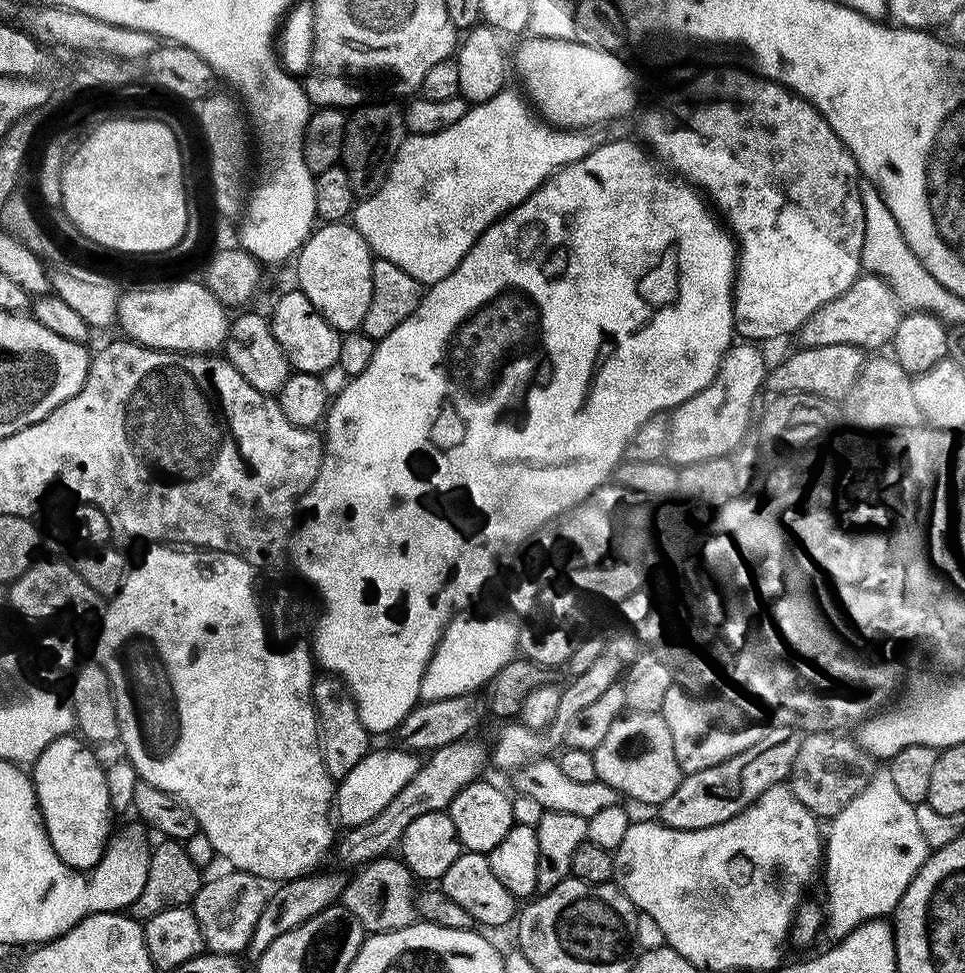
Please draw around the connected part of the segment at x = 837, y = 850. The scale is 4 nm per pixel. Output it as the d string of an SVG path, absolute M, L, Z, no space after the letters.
M876 770L873 771L867 786L837 816L831 817L830 824L832 824L832 829L829 832L827 829L826 832L826 866L828 862L828 870L826 872L828 878L828 920L826 916L826 928L833 932L833 937L843 938L849 936L865 920L878 920L893 913L895 907L900 904L902 894L910 886L911 880L915 878L923 864L928 861L930 849L926 838L922 834L922 830L918 826L916 809L917 805L906 802L906 798L902 798L902 794L898 794L898 789L894 786L894 781L890 779L890 774L887 770Z

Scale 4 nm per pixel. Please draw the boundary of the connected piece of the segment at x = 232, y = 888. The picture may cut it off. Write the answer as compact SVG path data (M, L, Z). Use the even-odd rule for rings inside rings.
M228 870L228 873L210 882L205 881L200 886L190 907L195 914L204 947L208 952L235 955L247 949L254 926L268 897L262 887L264 886L259 877L239 870Z

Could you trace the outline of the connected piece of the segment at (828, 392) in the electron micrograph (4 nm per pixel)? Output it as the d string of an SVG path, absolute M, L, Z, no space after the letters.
M839 344L838 346L814 346L806 348L797 347L797 352L792 352L776 369L769 371L766 376L766 388L769 393L779 394L781 392L805 392L806 394L814 394L821 396L827 400L843 401L847 397L848 391L854 386L854 382L858 378L860 371L864 369L866 356L861 349L854 346L846 346Z

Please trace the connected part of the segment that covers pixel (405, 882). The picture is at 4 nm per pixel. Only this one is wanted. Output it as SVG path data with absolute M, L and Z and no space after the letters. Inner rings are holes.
M381 858L371 860L364 864L349 879L344 887L342 906L358 918L358 922L364 927L365 933L393 932L399 928L405 928L417 923L416 912L417 889L412 889L414 877L408 871L404 861L399 858Z

